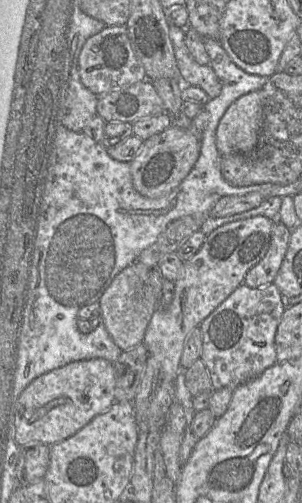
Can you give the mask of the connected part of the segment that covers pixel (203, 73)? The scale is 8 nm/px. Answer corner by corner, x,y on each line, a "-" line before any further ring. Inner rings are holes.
169,23
169,34
180,77
189,85
200,87
210,99
217,97
222,85
210,65
198,64
185,43
185,28

